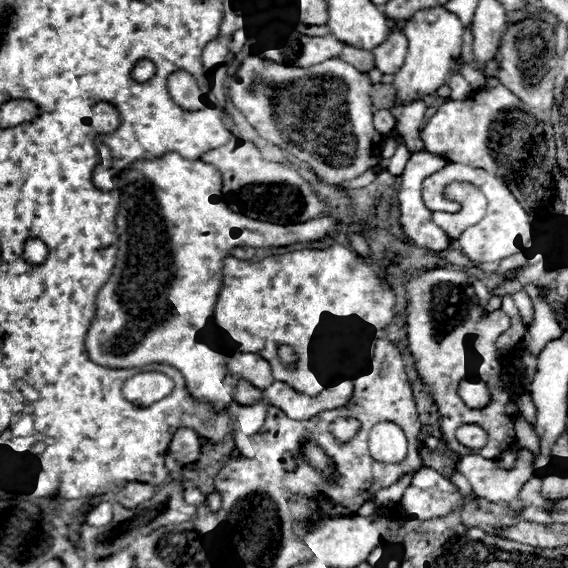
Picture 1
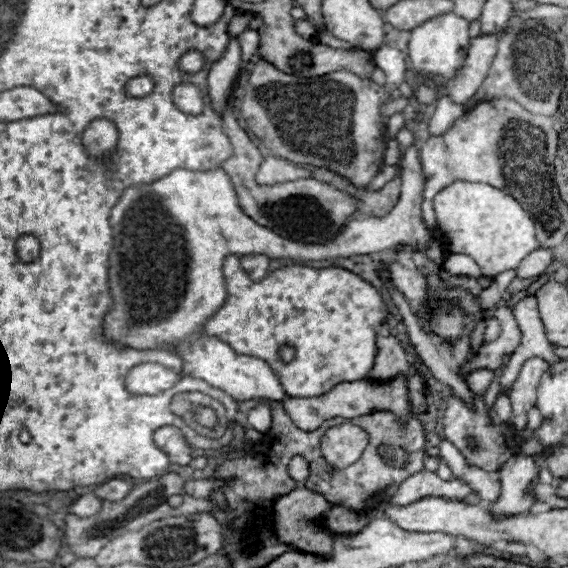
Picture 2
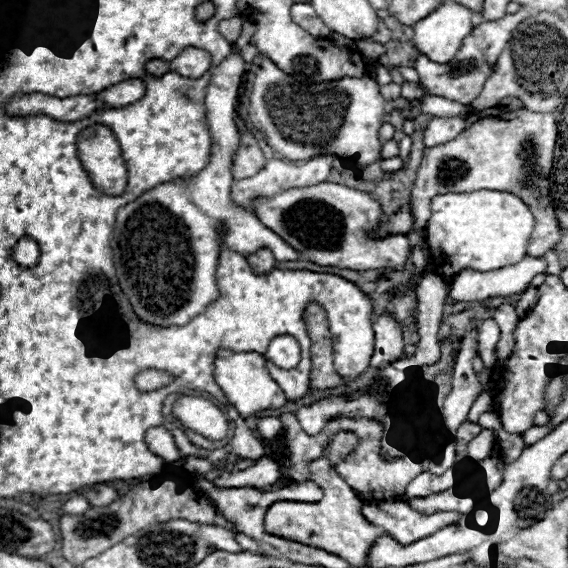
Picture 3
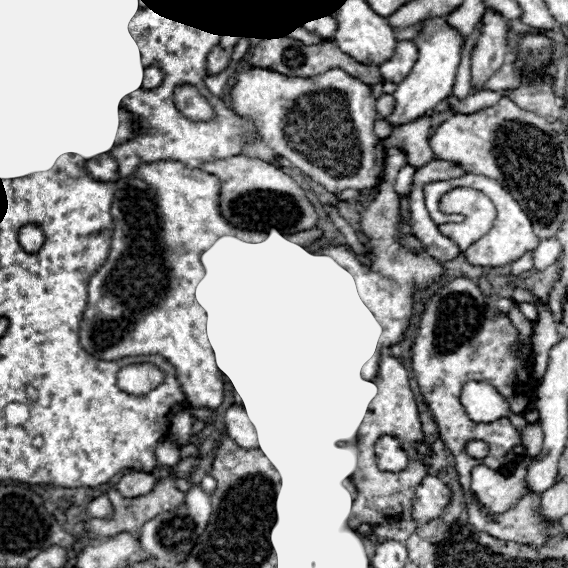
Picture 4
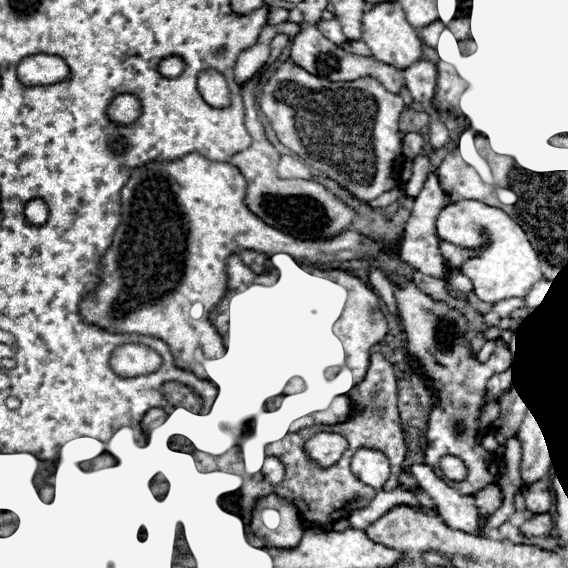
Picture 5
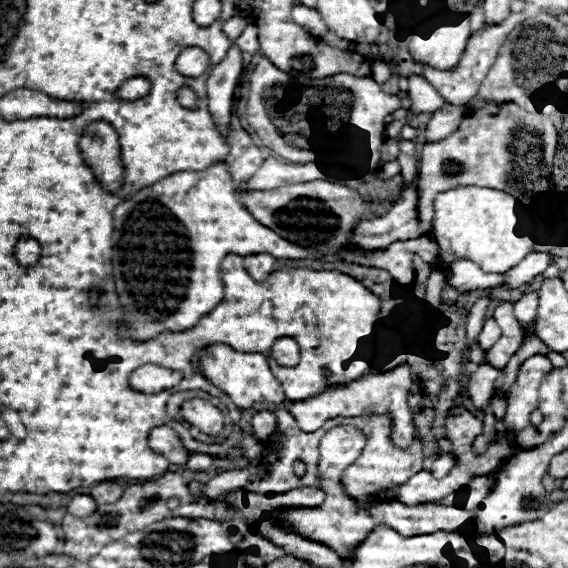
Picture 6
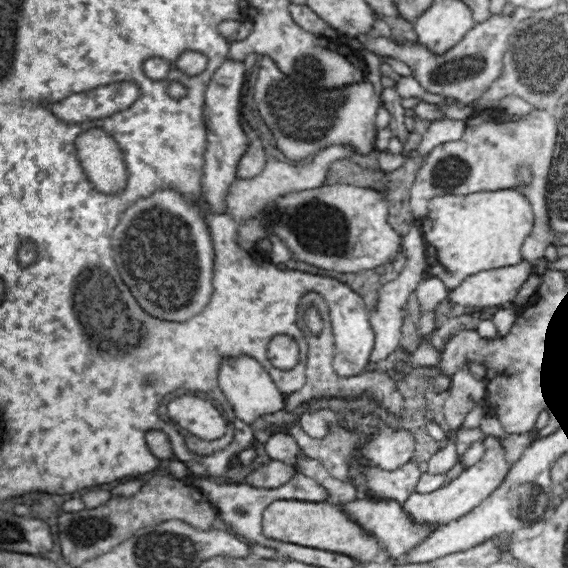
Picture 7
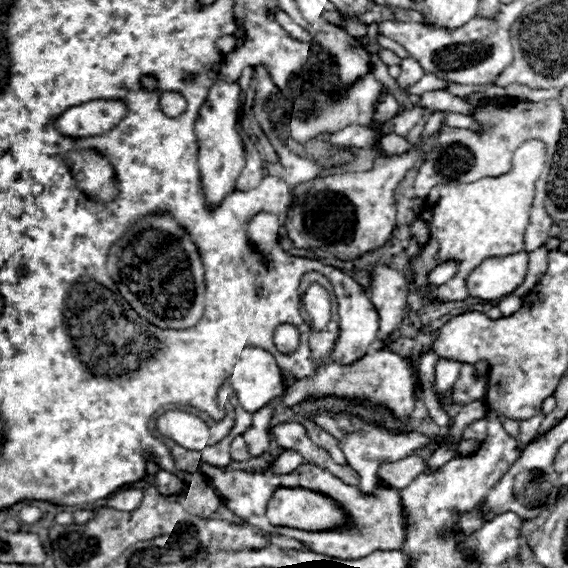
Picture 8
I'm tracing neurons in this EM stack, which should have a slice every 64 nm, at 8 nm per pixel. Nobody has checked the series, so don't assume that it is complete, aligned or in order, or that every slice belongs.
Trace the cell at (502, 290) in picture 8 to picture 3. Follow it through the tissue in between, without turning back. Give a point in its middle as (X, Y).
(469, 285)

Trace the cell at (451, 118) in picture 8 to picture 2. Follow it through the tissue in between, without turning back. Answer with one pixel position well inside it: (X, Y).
(447, 113)

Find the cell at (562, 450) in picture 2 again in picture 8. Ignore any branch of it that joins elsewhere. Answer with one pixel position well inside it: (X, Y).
(566, 456)

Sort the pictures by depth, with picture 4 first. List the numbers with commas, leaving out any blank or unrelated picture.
4, 1, 5, 2, 6, 3, 7, 8

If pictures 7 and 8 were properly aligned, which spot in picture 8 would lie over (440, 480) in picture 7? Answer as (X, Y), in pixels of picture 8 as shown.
(445, 466)

